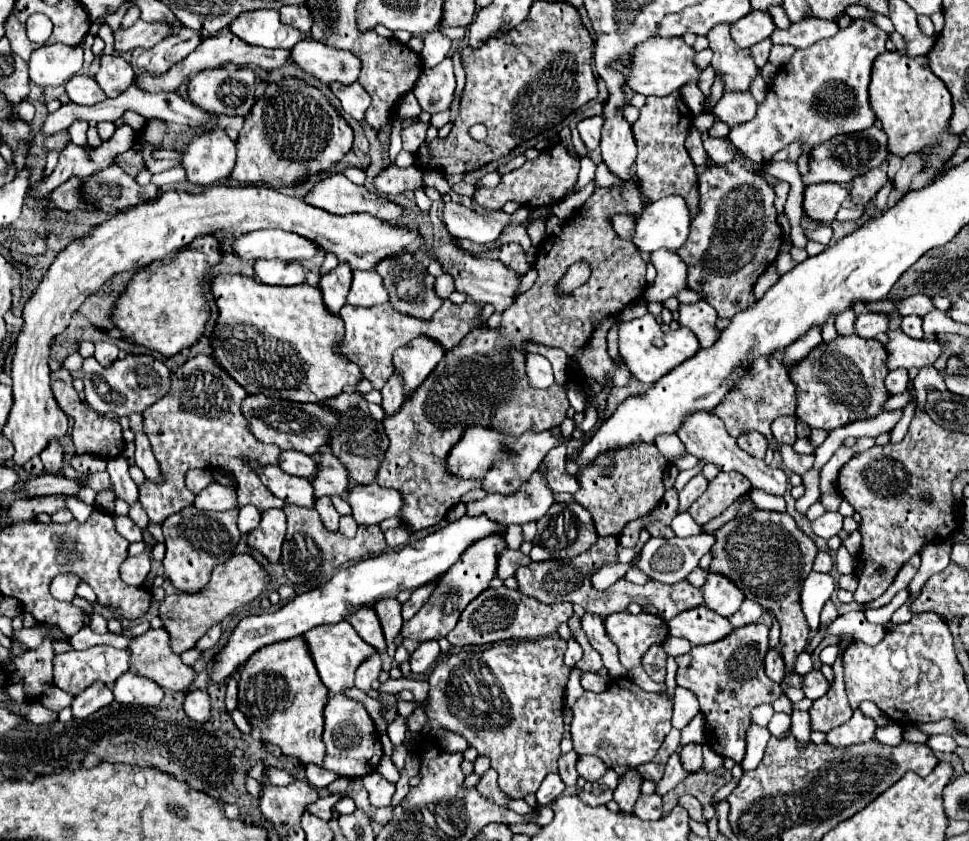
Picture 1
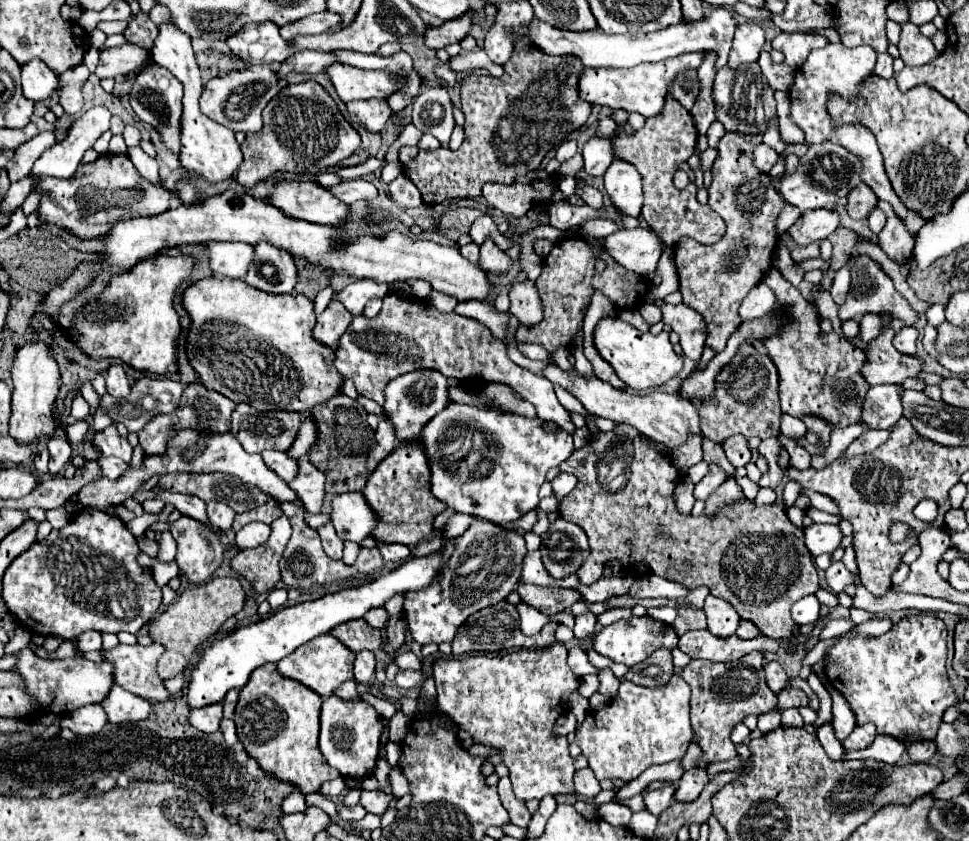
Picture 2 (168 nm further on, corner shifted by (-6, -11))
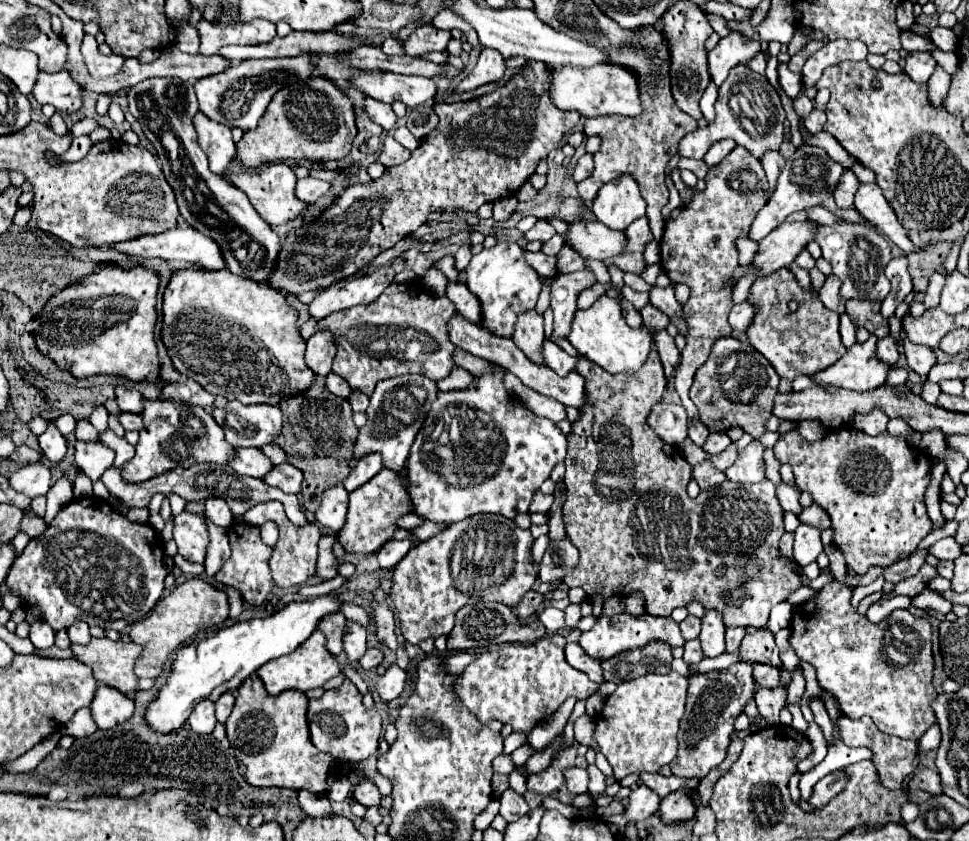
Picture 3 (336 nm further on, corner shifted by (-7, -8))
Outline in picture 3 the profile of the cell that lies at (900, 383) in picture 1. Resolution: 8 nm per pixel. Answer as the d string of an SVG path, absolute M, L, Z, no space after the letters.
M874 409L874 411L868 413L868 415L854 415L854 417L850 419L850 423L852 423L856 429L860 429L860 431L864 431L864 433L868 433L868 435L880 435L880 433L884 433L888 421L890 421L888 415L886 415L884 411L880 411L880 409Z

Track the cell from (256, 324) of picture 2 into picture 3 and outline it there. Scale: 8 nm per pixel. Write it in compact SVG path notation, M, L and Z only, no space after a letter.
M202 267L174 271L162 297L162 341L174 369L200 383L208 393L222 395L228 401L238 399L244 405L280 405L286 397L302 393L314 383L316 375L304 365L304 341L296 331L296 319L296 311L280 291L234 275L226 267L218 271Z

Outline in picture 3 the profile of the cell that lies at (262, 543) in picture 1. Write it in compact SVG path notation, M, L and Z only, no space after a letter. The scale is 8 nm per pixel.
M234 521L228 527L228 539L230 539L232 555L222 565L222 569L214 575L214 579L220 581L220 583L236 587L242 593L242 599L248 605L262 605L274 589L274 581L272 581L272 575L270 575L270 569L268 569L268 557L272 555L272 547L262 543L258 527L246 525L246 523L240 523L240 521Z

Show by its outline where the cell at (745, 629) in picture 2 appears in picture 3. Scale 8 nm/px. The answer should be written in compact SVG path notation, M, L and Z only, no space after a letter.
M726 629L726 653L734 653L740 647L742 637L746 635L746 629Z

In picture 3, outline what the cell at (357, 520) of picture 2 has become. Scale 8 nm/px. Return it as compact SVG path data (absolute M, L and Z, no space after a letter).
M334 485L324 491L322 505L316 511L316 521L332 531L340 531L344 527L344 515L348 511L348 493L342 489L342 485Z

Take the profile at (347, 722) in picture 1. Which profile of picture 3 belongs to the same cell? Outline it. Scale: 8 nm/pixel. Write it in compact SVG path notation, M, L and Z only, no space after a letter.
M344 681L338 689L324 691L322 697L308 701L308 731L310 741L318 751L330 753L338 761L364 761L378 749L378 739L382 735L382 719L376 709L366 709L362 703L362 693L352 681Z

